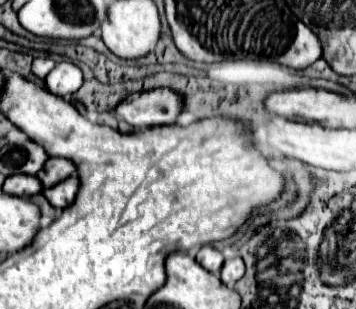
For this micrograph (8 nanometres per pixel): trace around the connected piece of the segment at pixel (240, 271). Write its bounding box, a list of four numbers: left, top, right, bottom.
[222,256,244,288]

